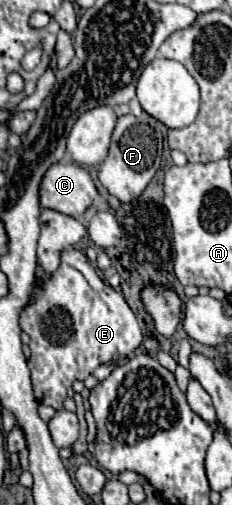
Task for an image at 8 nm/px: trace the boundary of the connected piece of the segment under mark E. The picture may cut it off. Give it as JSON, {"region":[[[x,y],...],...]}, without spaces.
{"region":[[[75,248],[62,252],[60,268],[56,274],[44,282],[44,290],[38,294],[38,300],[24,308],[20,316],[20,328],[30,336],[32,356],[28,358],[28,368],[32,374],[34,394],[38,396],[40,404],[52,406],[54,410],[62,410],[62,402],[74,380],[84,380],[102,364],[118,362],[118,356],[132,358],[144,340],[138,320],[128,308],[124,296],[110,288],[87,257]]]}

